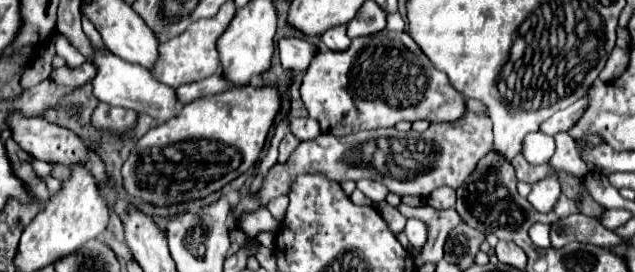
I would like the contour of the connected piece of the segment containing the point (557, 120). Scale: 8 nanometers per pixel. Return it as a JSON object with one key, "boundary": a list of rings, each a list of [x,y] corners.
{"boundary":[[[580,98],[576,104],[560,110],[560,112],[556,112],[550,120],[542,122],[540,132],[548,134],[548,136],[556,136],[558,132],[566,132],[570,126],[574,126],[578,122],[578,118],[582,116],[584,108],[586,108],[586,98]]]}

